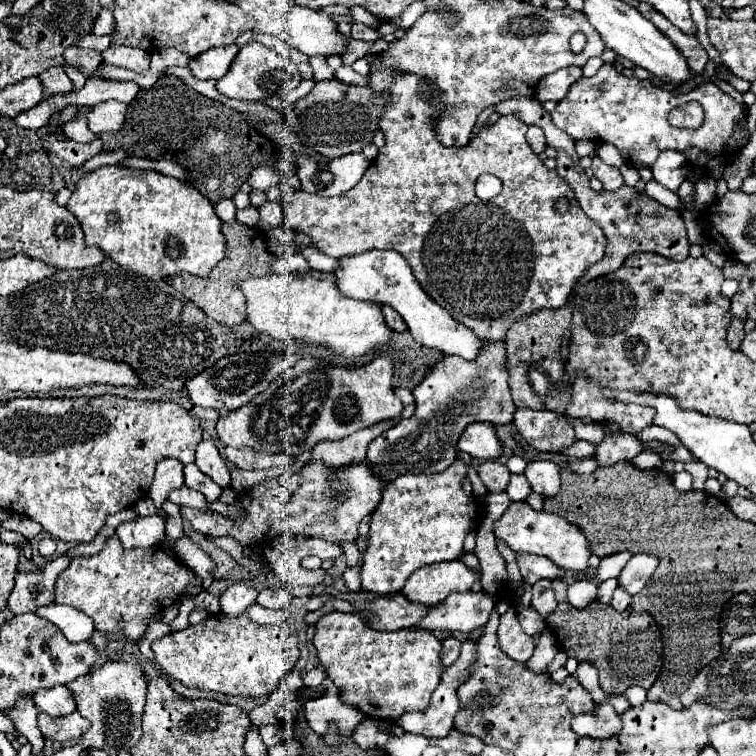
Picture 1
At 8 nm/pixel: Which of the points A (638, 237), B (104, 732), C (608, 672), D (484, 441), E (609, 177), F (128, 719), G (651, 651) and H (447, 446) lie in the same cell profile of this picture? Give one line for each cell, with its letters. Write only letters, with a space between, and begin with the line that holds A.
A
B F
C G
D
E
H

